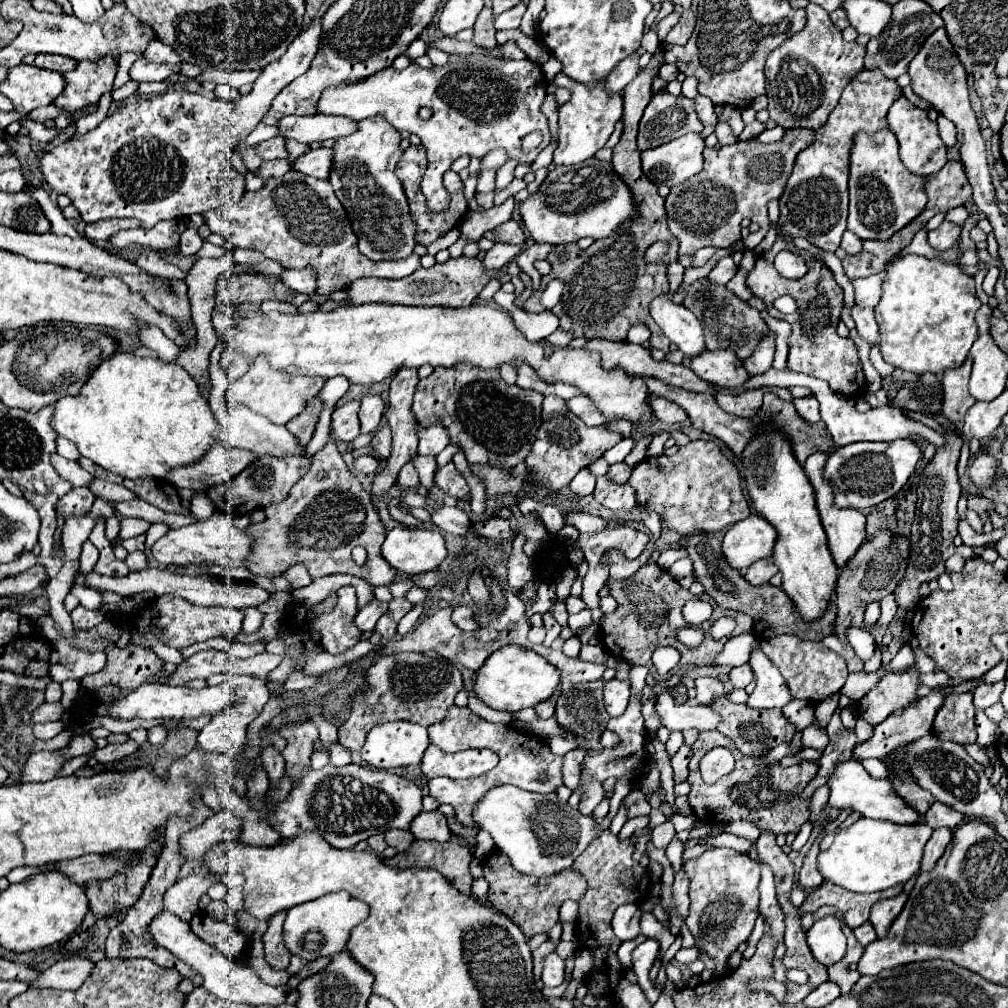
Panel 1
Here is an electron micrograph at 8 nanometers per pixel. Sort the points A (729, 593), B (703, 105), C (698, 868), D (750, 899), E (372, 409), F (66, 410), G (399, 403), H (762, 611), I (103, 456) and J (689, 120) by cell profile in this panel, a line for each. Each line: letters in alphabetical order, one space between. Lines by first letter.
A H
B
C D
E
F I
G
J

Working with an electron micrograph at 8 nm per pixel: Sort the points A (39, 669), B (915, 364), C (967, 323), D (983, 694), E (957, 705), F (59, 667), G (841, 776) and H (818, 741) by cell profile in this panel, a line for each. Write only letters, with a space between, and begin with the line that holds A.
A
B C
D
E
F
G
H

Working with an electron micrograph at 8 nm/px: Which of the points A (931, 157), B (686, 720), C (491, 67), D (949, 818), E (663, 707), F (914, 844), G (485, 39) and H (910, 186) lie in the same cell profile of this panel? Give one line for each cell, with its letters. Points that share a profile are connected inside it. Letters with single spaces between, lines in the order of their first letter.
A
B E
C
D
F
G
H

